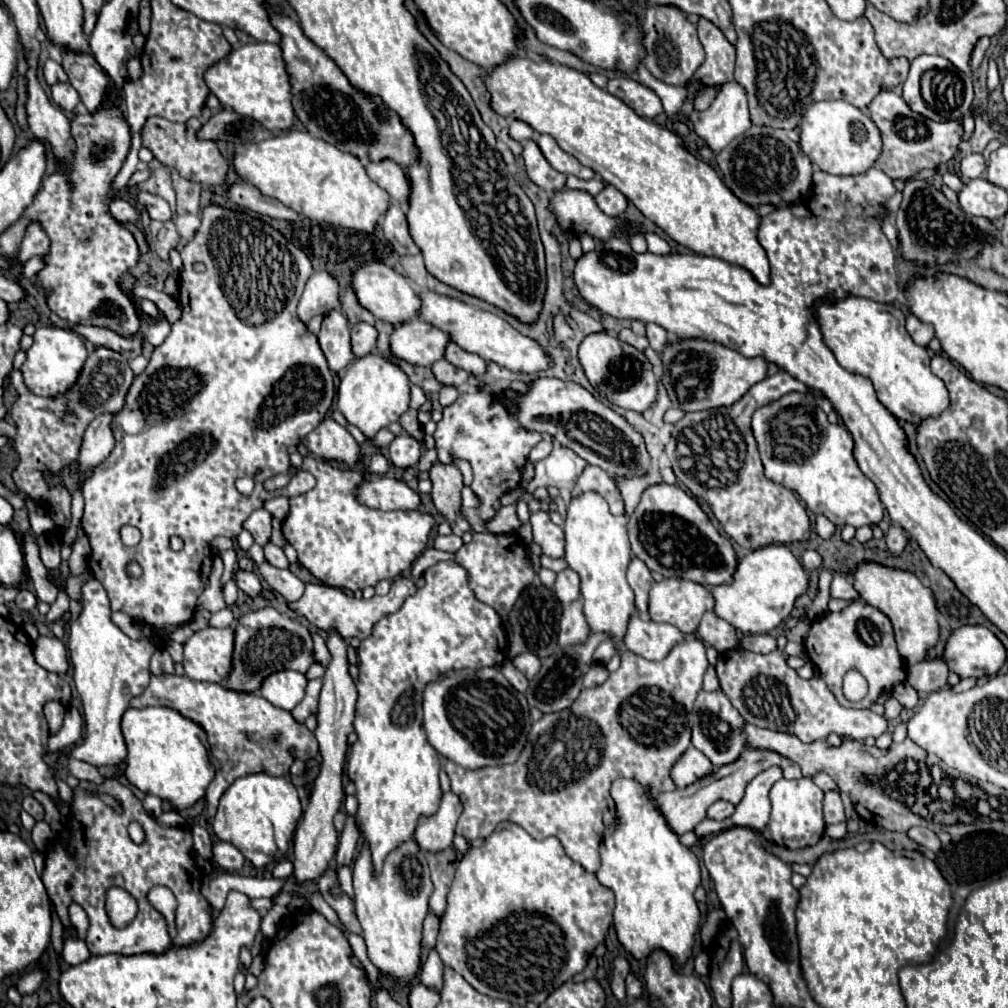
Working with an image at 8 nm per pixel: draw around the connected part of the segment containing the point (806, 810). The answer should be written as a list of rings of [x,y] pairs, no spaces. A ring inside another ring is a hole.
[[[812,778],[778,780],[770,790],[772,814],[770,814],[770,822],[768,822],[768,832],[770,832],[772,842],[778,846],[784,846],[784,848],[814,846],[824,834],[822,796],[824,796],[824,792],[812,782]]]

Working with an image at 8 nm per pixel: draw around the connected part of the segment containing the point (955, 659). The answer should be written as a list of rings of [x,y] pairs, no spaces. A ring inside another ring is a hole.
[[[964,626],[948,638],[944,662],[962,678],[984,678],[1004,666],[1006,648],[986,626]]]

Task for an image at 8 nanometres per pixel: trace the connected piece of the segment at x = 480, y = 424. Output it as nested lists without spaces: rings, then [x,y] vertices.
[[[478,390],[478,392],[462,392],[458,398],[456,398],[456,402],[454,404],[450,404],[450,406],[446,406],[444,408],[444,418],[438,422],[438,428],[436,428],[436,432],[434,432],[434,440],[436,440],[436,450],[438,450],[438,462],[442,462],[442,464],[452,464],[452,460],[454,458],[462,458],[462,460],[468,460],[470,462],[470,466],[472,466],[472,470],[474,470],[474,482],[472,482],[472,490],[474,490],[474,494],[478,496],[478,500],[480,500],[480,504],[476,506],[476,514],[484,520],[484,522],[488,522],[488,520],[492,520],[494,516],[496,516],[496,512],[500,510],[500,496],[504,494],[504,492],[510,492],[510,490],[514,490],[514,488],[518,488],[520,486],[520,480],[522,480],[522,468],[524,468],[524,464],[526,464],[526,458],[528,458],[528,454],[530,454],[530,450],[542,440],[542,436],[540,436],[540,432],[530,432],[530,430],[526,430],[526,428],[522,428],[520,426],[520,422],[516,420],[516,408],[514,406],[506,406],[504,404],[504,398],[506,398],[508,394],[504,394],[504,396],[496,396],[492,390]]]

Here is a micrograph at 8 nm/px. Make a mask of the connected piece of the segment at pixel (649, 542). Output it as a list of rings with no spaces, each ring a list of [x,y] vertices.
[[[650,486],[628,518],[628,536],[632,554],[666,578],[684,578],[712,588],[732,584],[738,566],[732,542],[714,528],[700,504],[678,486]]]

